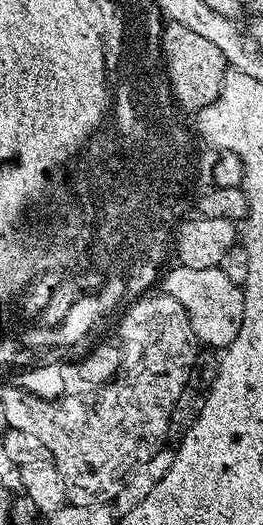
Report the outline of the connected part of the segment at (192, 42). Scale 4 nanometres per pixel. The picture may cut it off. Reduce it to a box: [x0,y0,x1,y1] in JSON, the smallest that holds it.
[161,22,228,112]

